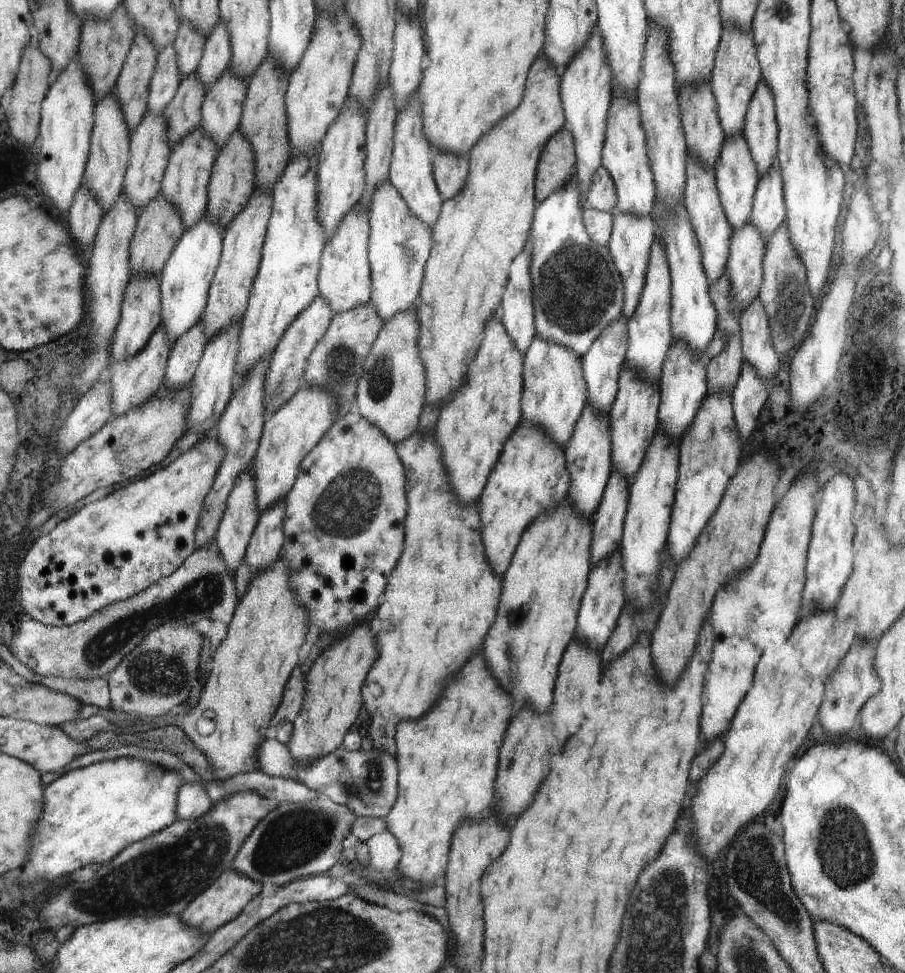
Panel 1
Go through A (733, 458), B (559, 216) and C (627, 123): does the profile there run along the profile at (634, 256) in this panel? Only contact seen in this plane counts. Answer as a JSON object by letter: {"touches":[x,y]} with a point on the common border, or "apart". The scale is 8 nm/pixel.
{"A":"apart","B":{"touches":[621,277]},"C":{"touches":[633,213]}}

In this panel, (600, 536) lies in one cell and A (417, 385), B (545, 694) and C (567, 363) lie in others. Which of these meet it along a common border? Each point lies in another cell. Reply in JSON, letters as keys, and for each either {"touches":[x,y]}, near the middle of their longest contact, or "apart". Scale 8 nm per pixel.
{"A":"apart","B":{"touches":[593,530]},"C":"apart"}

